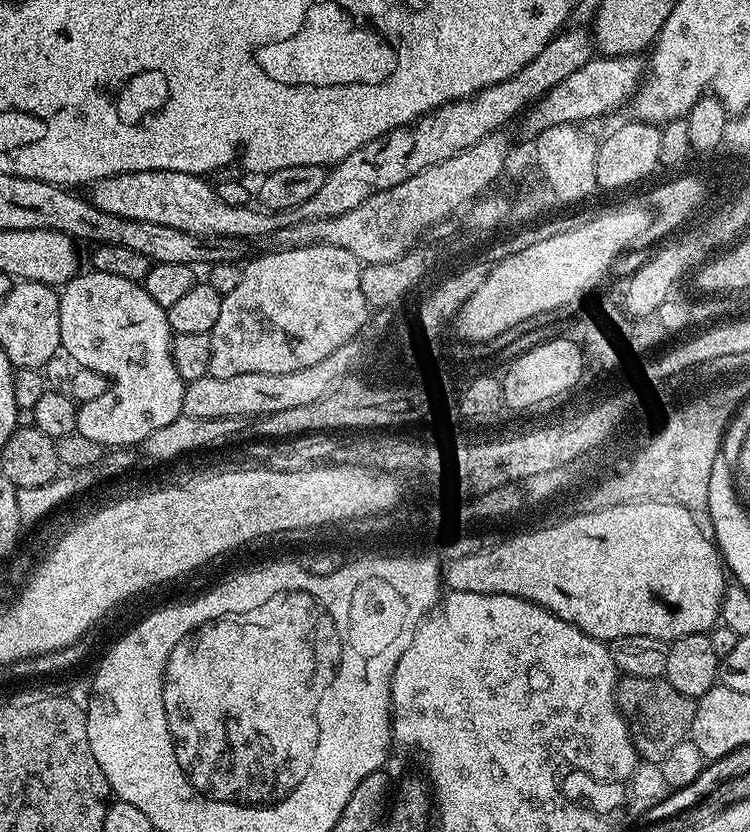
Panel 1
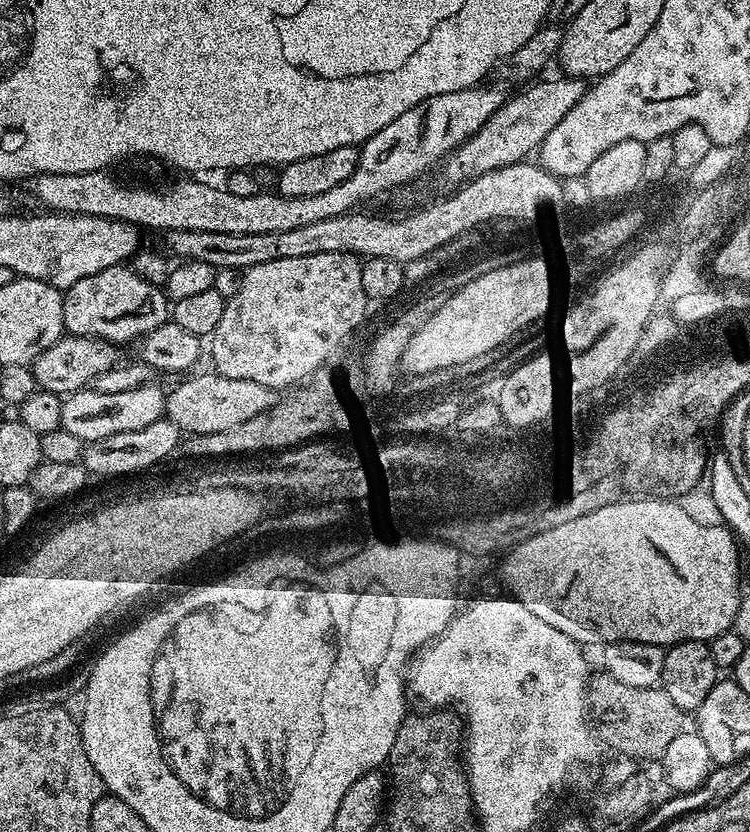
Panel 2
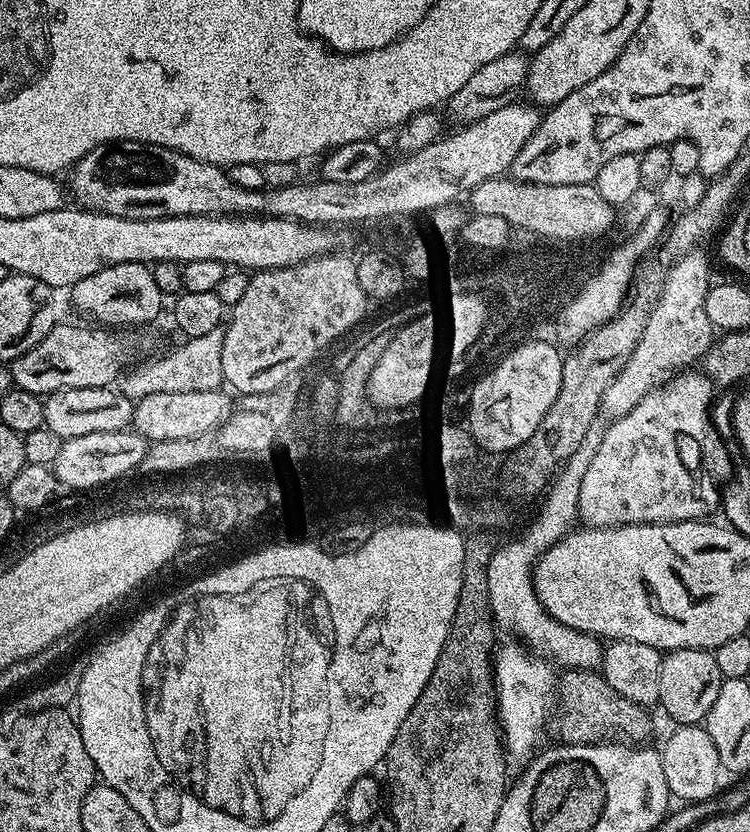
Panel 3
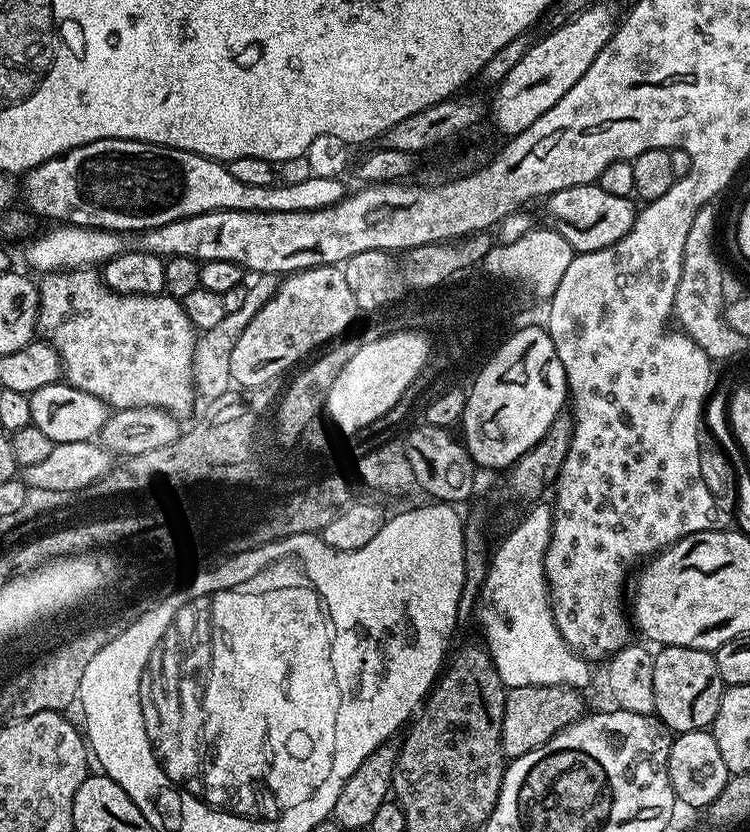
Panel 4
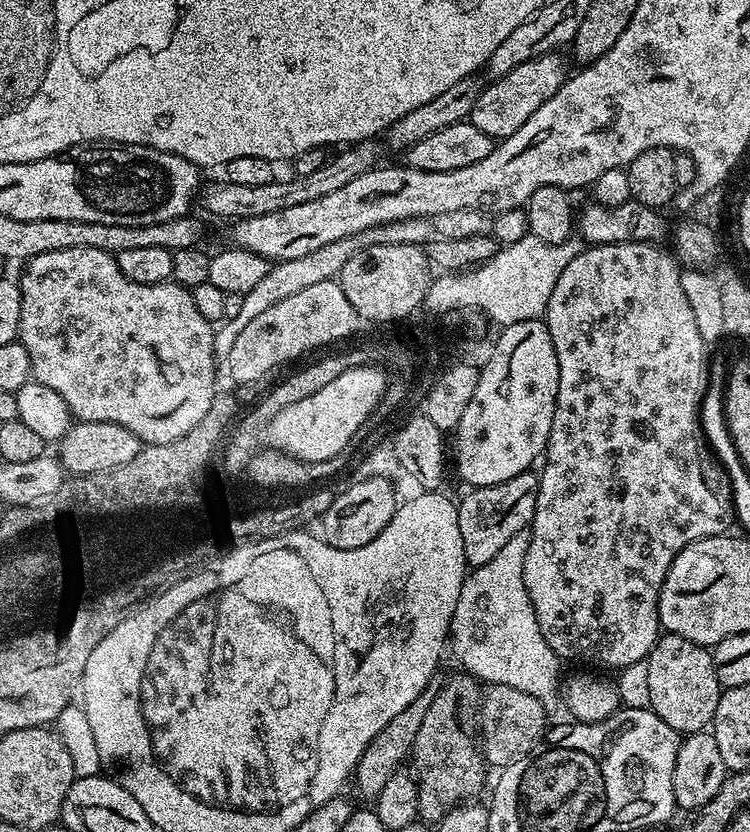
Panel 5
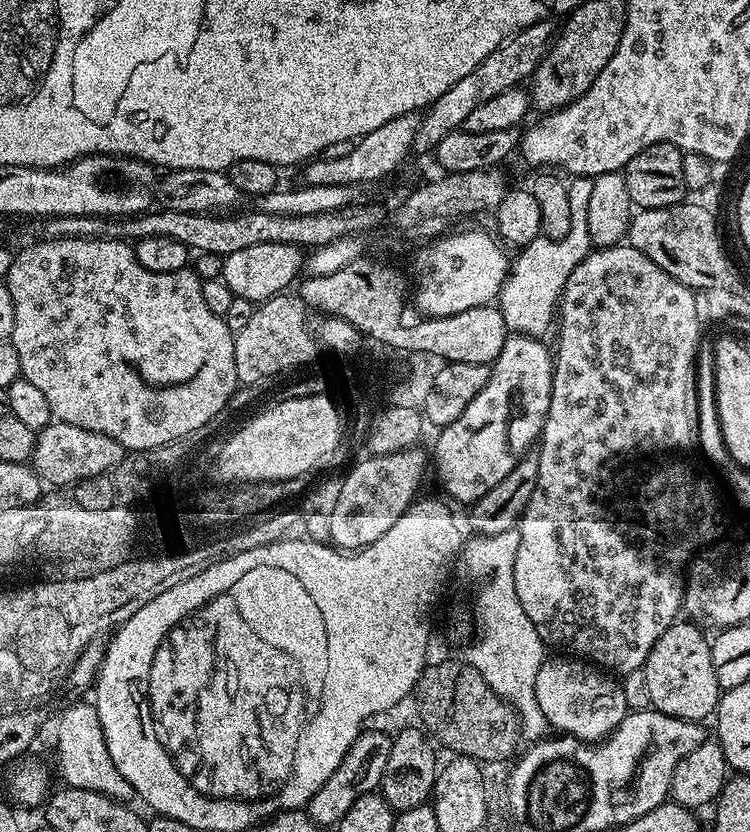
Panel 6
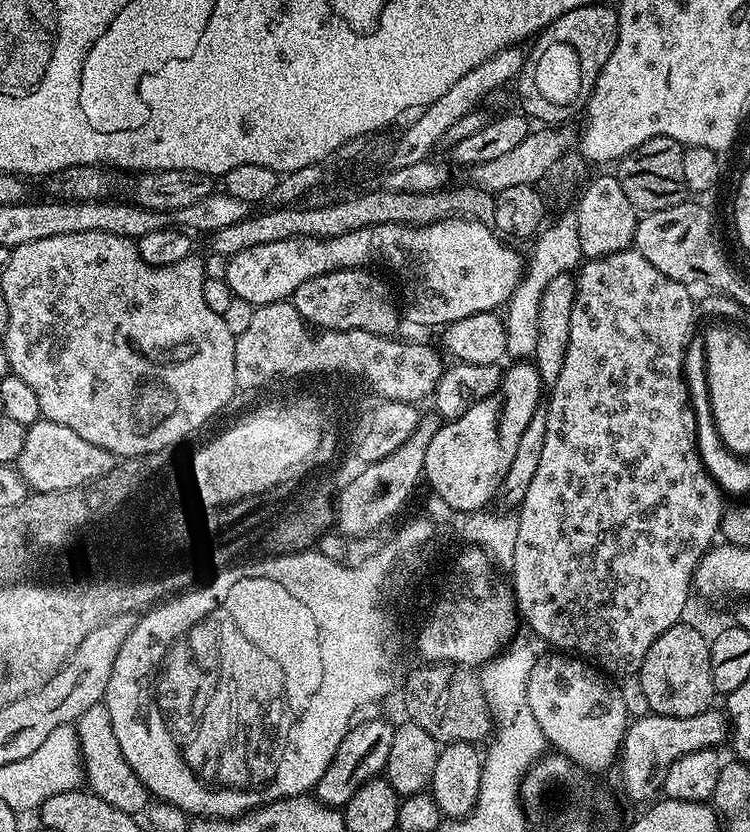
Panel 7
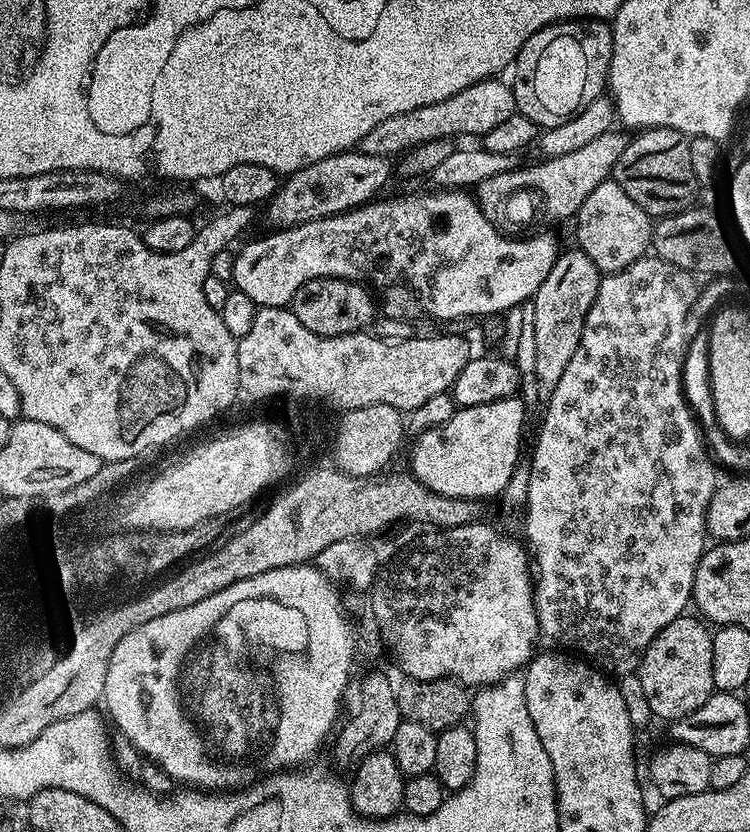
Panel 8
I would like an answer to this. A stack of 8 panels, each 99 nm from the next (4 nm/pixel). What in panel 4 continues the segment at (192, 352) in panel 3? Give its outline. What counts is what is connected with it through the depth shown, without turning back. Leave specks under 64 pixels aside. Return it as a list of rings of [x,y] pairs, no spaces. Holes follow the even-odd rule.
[[[259,273],[253,280],[253,284],[247,287],[245,301],[235,312],[228,312],[223,316],[213,329],[201,333],[196,339],[194,358],[192,359],[192,383],[196,393],[201,399],[208,402],[216,402],[224,398],[228,388],[232,386],[232,375],[230,374],[230,355],[242,331],[253,320],[254,314],[258,312],[269,301],[269,298],[279,288],[279,277],[275,273]]]

